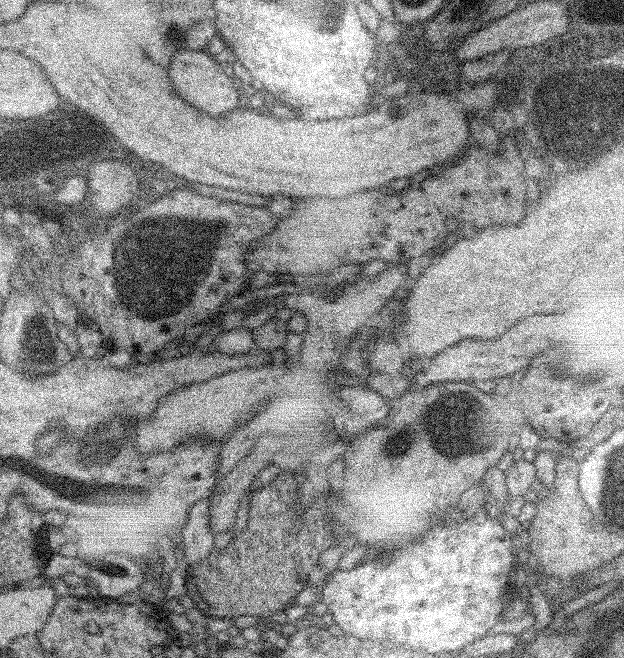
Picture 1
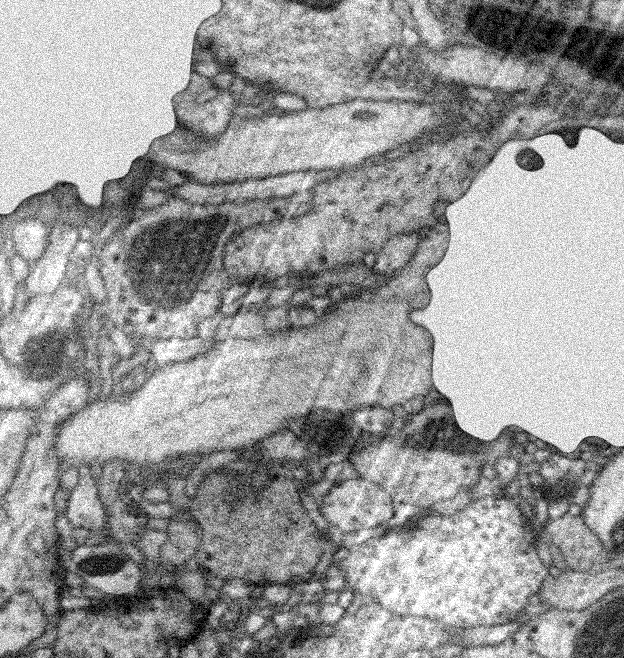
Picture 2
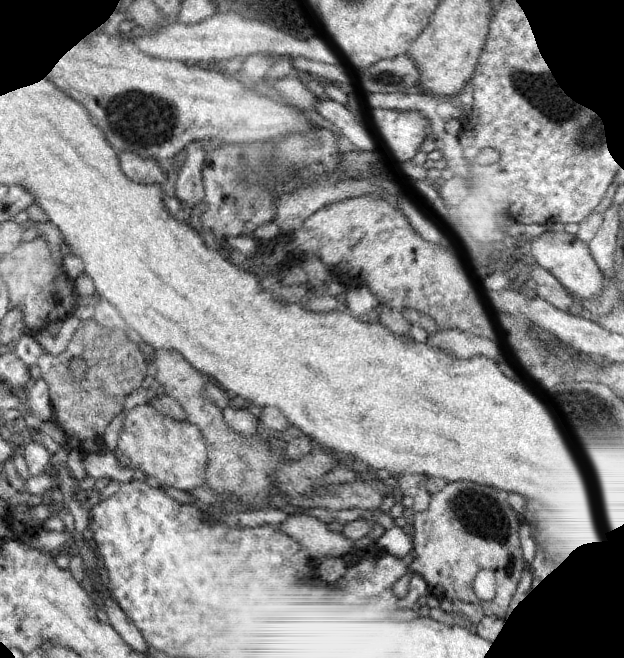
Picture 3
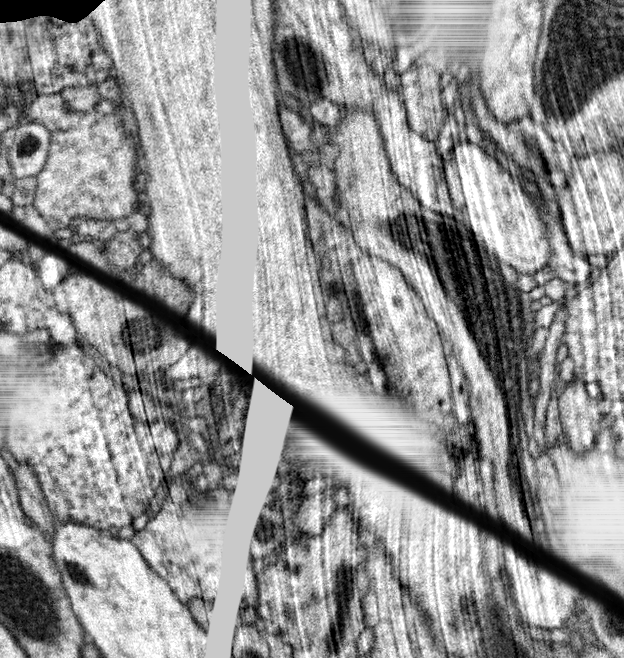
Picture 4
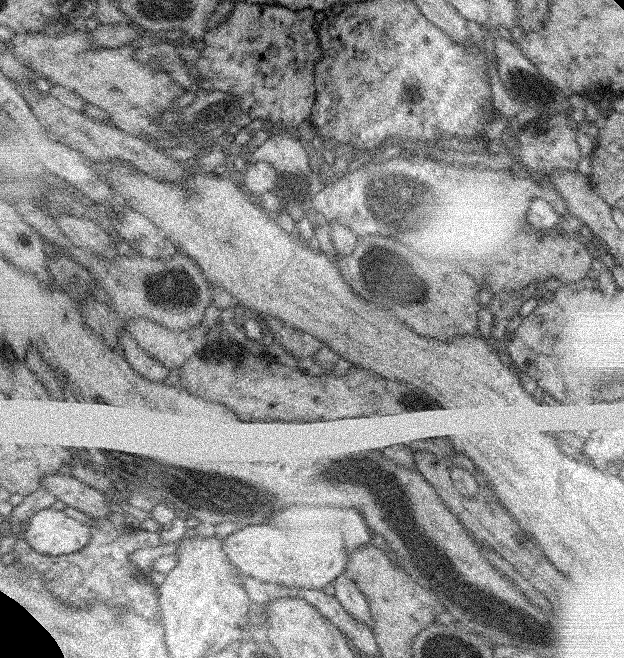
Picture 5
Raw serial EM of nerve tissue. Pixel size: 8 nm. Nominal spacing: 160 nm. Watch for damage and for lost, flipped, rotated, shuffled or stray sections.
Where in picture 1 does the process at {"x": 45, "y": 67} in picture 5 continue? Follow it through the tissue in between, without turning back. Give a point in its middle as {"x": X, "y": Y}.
{"x": 573, "y": 383}

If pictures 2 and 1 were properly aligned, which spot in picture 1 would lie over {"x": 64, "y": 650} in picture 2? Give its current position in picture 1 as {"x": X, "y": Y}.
{"x": 55, "y": 641}

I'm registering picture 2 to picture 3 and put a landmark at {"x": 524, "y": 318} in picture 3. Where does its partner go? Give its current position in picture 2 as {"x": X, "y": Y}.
{"x": 450, "y": 130}

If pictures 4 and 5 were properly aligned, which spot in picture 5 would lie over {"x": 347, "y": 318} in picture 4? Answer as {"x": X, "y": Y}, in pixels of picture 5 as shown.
{"x": 317, "y": 358}

